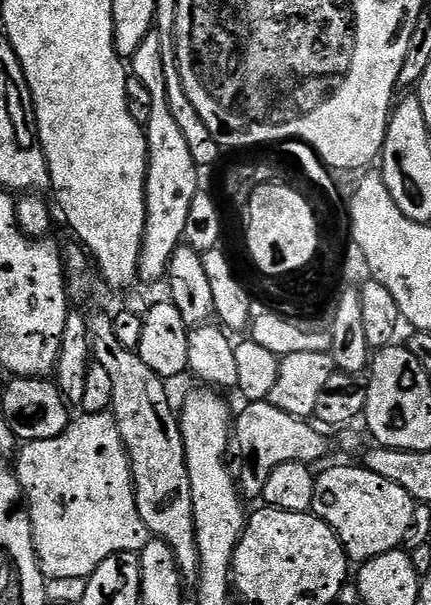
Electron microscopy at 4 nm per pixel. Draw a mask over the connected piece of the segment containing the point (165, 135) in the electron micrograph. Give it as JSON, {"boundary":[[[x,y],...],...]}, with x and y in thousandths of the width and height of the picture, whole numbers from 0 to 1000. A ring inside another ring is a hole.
{"boundary":[[[360,50],[332,63],[323,83],[313,83],[304,94],[304,119],[323,127],[341,149],[350,149],[350,195],[332,208],[346,266],[336,296],[336,385],[327,395],[318,453],[325,468],[364,469],[385,461],[399,421],[429,395],[434,354],[462,314],[462,279],[452,261],[443,261],[443,241],[434,241],[425,215],[415,215],[397,190],[397,175],[387,169],[387,136],[378,129],[378,69]]]}

